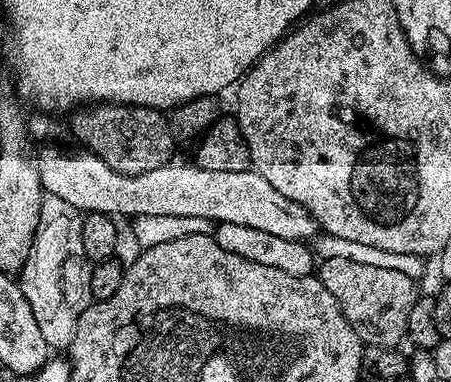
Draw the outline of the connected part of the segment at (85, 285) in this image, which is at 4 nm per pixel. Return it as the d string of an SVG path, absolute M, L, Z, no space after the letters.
M45 194L41 203L34 245L30 249L30 257L24 270L19 272L18 282L26 293L26 301L30 301L30 309L34 309L34 321L38 321L38 329L42 329L42 337L46 337L49 348L64 349L71 343L80 314L93 302L90 293L92 268L93 264L86 257L86 249L82 249L82 213L77 207L70 205L70 201L62 201L62 197Z

